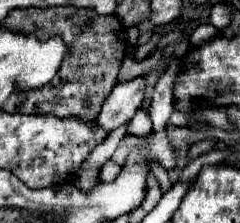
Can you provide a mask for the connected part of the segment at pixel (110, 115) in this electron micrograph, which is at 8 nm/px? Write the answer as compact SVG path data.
M137 76L127 82L117 82L109 94L109 100L103 102L97 122L107 130L115 130L123 122L135 116L135 110L141 106L145 96L145 78Z

